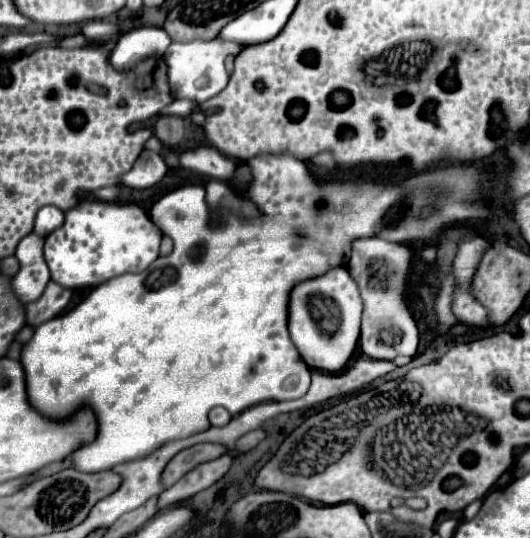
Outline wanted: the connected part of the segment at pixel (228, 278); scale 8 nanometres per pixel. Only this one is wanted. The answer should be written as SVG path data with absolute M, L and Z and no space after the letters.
M260 155L260 157L254 157L246 163L252 167L252 175L254 175L252 183L246 189L236 187L236 181L230 181L230 185L238 193L250 197L262 209L262 217L258 217L254 221L244 221L244 219L228 215L224 219L226 225L210 227L208 225L210 211L208 211L208 205L204 199L202 185L182 185L182 187L168 191L166 195L162 195L154 203L154 223L162 229L162 233L172 237L174 251L168 257L158 257L142 273L126 273L112 277L110 281L94 287L92 293L82 303L78 303L74 309L66 311L62 317L54 317L46 323L38 325L32 339L22 345L20 363L22 363L24 375L26 375L28 401L40 415L44 415L52 421L64 421L64 419L70 419L72 415L76 415L80 409L88 407L96 417L96 423L98 423L96 437L66 457L66 461L72 467L82 469L84 473L112 469L112 467L122 465L126 461L136 461L136 459L148 457L150 453L154 453L154 449L160 449L162 445L166 445L166 441L176 441L182 437L190 437L198 431L206 431L210 427L208 413L214 407L226 407L232 415L238 415L252 405L258 405L264 401L298 399L308 391L310 369L302 361L298 351L294 349L290 335L288 335L288 293L296 283L300 283L304 279L322 275L330 267L346 265L350 259L350 241L356 237L372 237L380 229L378 225L382 225L388 219L386 217L388 209L394 209L394 205L398 203L400 185L380 185L380 183L372 183L366 179L356 179L356 181L346 181L346 183L316 183L316 179L308 171L308 165L304 161L294 159L292 155Z

